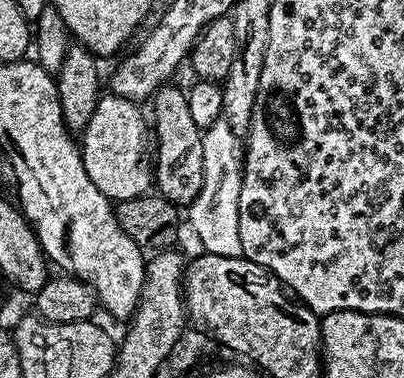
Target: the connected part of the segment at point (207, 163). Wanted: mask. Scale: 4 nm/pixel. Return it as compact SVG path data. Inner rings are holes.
M226 120L214 122L203 133L202 163L204 179L201 192L189 205L191 230L199 237L202 249L208 254L223 254L227 258L243 257L241 248L241 216L239 197L243 179L243 159L245 146L240 135Z

